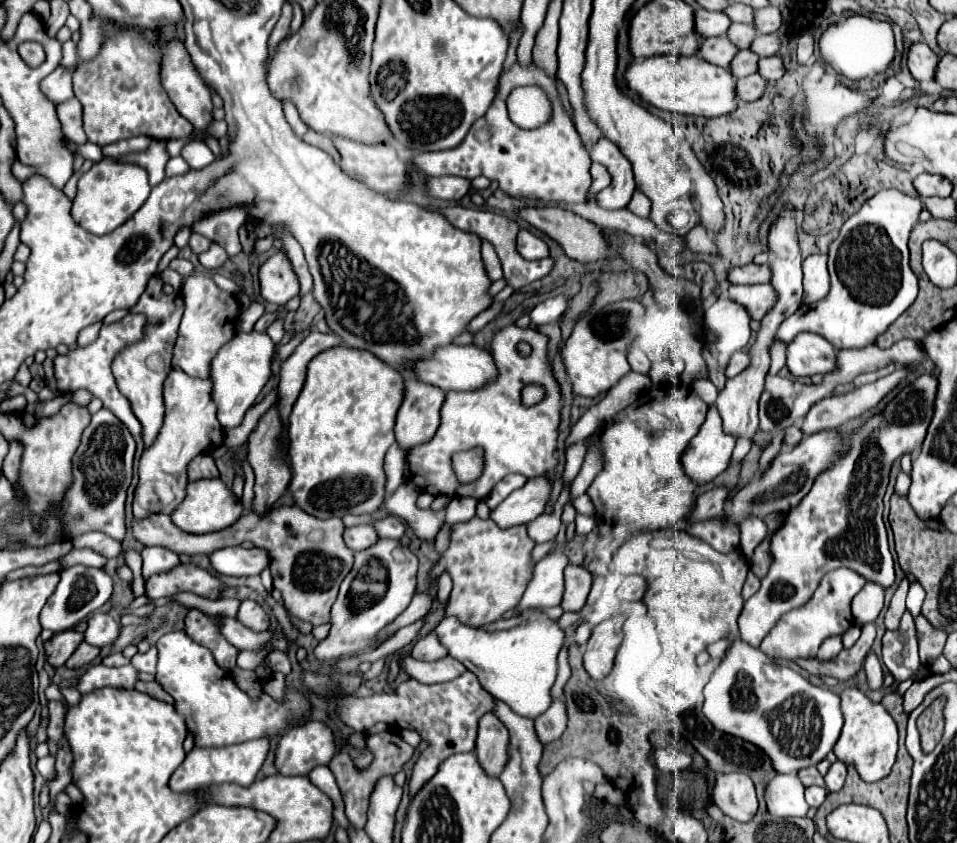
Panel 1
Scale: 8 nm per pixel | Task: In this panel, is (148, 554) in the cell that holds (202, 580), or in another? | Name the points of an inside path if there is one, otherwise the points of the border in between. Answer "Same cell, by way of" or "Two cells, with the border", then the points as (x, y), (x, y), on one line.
Two cells, with the border (146, 581), (151, 576), (169, 572), (169, 570), (173, 570), (173, 568), (180, 566), (182, 563)

